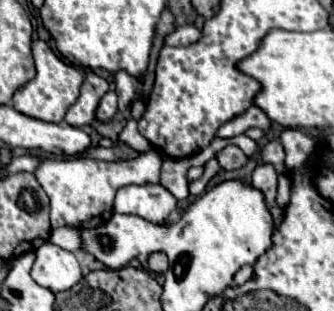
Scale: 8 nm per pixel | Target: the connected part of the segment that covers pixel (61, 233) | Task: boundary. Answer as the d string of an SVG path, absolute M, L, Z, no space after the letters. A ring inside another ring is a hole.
M65 226L65 228L55 228L55 230L51 232L49 242L57 244L57 246L61 246L63 250L69 250L69 252L73 252L73 254L85 254L83 238L81 238L81 234L79 234L77 228L69 228L69 226Z

